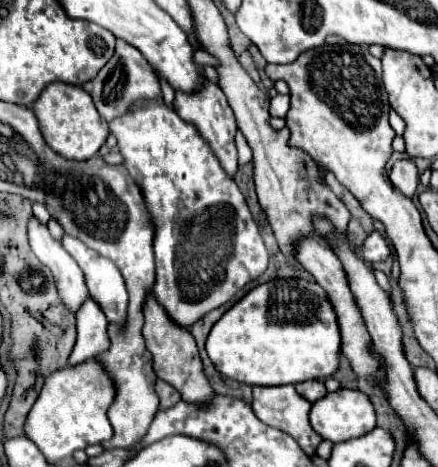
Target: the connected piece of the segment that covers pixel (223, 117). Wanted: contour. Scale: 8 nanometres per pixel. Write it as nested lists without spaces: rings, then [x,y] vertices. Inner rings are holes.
[[[205,78],[205,82],[201,84],[199,90],[195,92],[181,92],[175,90],[175,100],[173,100],[173,108],[175,112],[187,120],[193,122],[199,132],[203,134],[203,138],[209,142],[209,146],[213,146],[211,150],[217,154],[221,166],[227,170],[227,174],[235,174],[237,172],[237,148],[235,148],[235,132],[237,132],[237,122],[233,116],[233,110],[223,94],[223,90],[211,82],[209,78]]]

